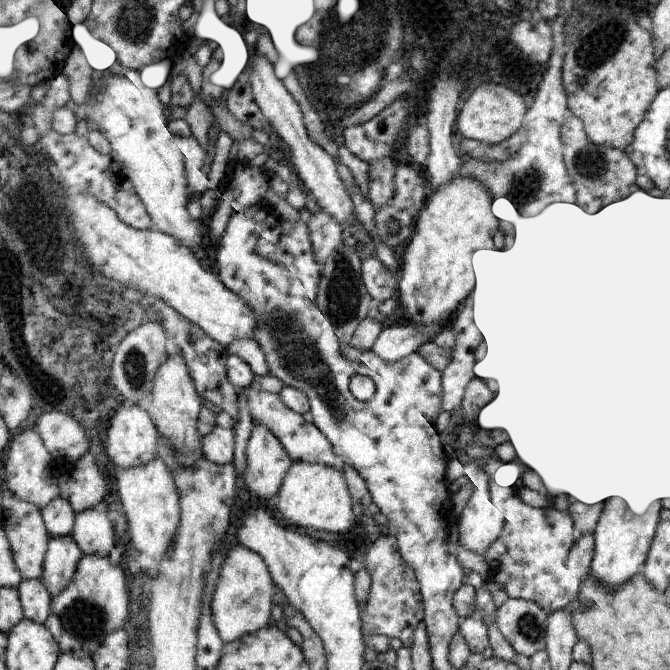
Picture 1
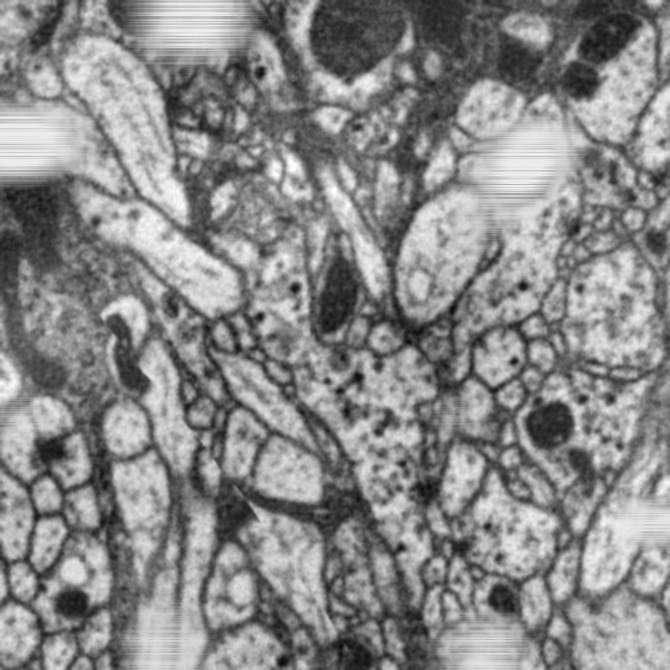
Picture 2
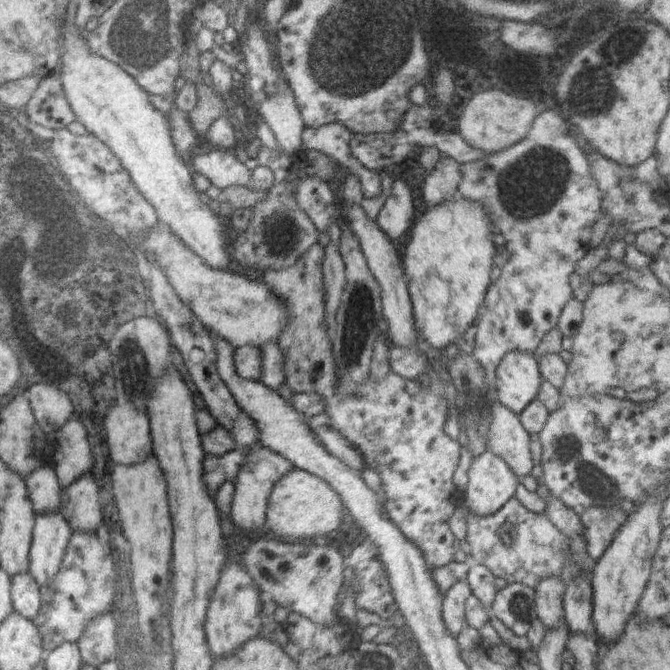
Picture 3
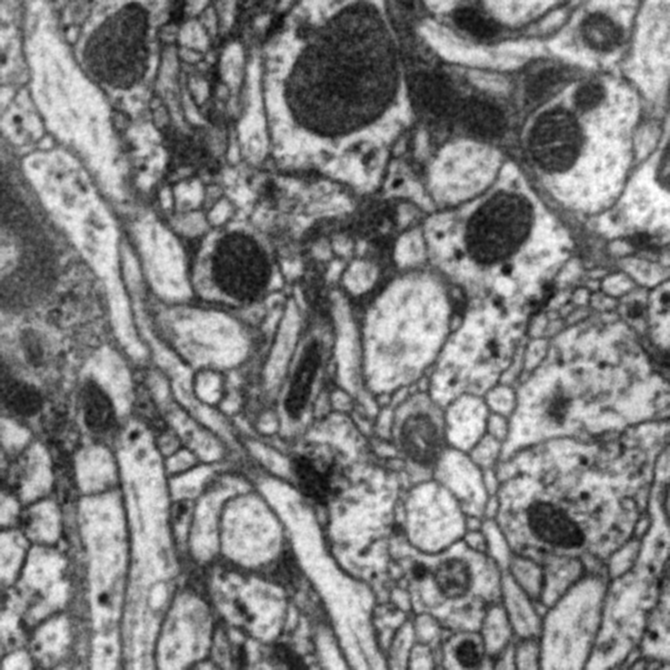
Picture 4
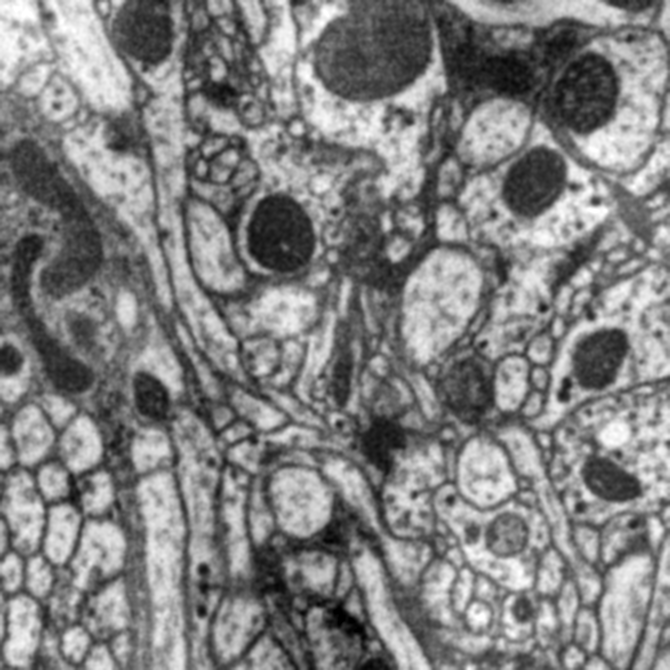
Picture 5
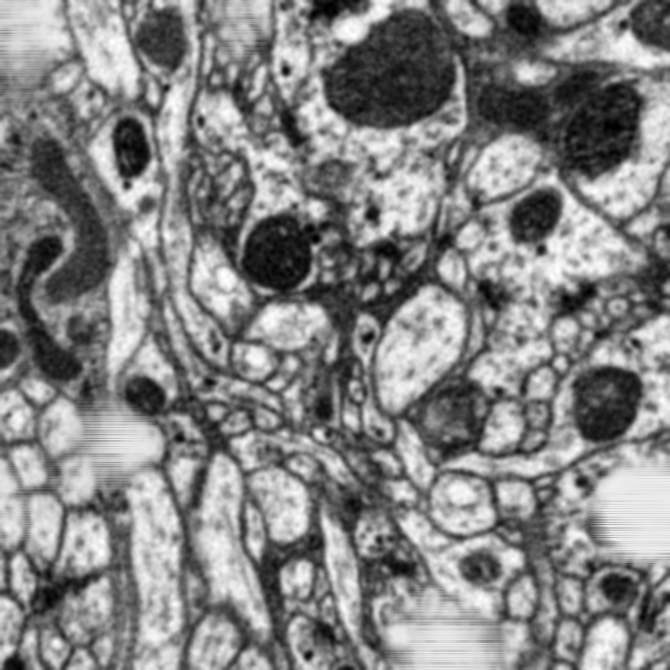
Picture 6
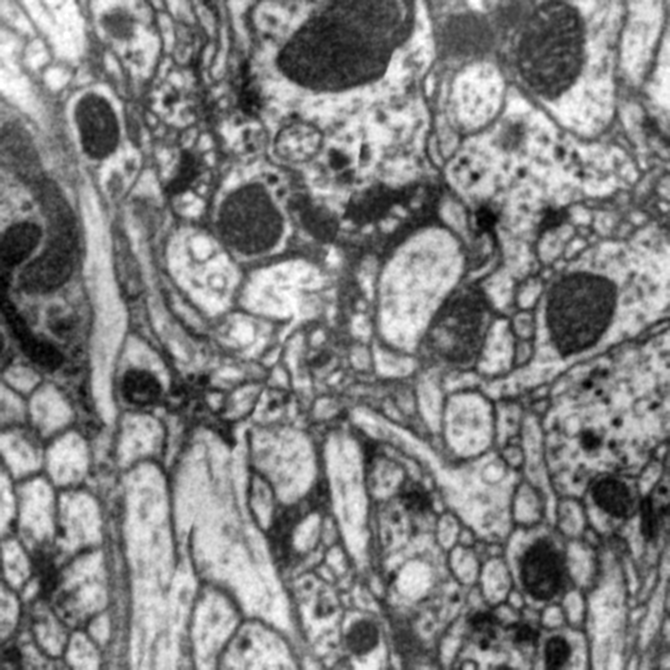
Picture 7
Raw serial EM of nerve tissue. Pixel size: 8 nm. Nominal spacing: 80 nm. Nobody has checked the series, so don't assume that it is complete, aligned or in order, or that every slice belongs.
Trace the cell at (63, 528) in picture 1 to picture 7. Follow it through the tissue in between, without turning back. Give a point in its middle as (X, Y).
(24, 454)

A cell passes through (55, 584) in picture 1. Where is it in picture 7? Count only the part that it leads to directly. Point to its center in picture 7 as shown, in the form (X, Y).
(36, 526)

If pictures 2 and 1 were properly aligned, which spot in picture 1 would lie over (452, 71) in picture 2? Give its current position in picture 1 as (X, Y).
(452, 78)

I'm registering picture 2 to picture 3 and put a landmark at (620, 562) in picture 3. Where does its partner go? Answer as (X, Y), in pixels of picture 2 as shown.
(607, 546)

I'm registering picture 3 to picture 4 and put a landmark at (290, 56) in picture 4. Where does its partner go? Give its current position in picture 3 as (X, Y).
(308, 26)

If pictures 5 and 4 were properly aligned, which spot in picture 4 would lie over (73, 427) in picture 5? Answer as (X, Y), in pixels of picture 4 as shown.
(26, 448)

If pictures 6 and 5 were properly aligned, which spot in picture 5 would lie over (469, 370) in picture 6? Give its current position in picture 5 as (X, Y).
(480, 332)

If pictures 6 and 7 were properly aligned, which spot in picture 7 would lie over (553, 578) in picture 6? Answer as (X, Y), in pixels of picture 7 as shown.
(551, 494)

